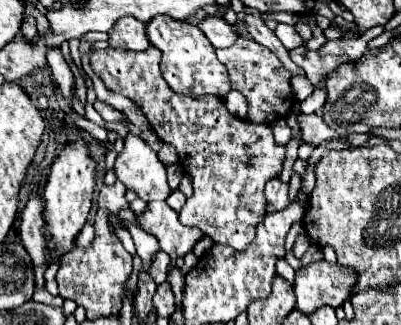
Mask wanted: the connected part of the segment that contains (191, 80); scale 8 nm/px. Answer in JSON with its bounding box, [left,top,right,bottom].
[147,16,231,96]

